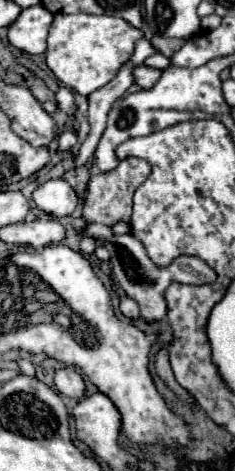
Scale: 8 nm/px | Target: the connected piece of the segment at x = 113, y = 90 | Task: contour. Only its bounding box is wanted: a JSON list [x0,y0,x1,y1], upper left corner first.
[74,63,136,167]

